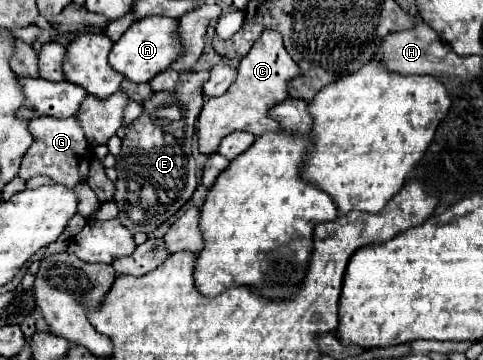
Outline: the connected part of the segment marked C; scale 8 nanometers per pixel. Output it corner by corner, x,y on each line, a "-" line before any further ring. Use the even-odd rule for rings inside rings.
265,30
261,34
261,40
253,44
253,48
245,58
241,58
237,68
237,78
229,86
229,90
219,98
207,98
207,102
203,104
203,110
197,120
199,152
215,154
221,138
237,130
245,130
255,136
279,130
279,124
273,118
269,118
269,110
277,102
283,102
287,98
287,82
299,72
301,70
283,48
281,34
277,34
275,30

